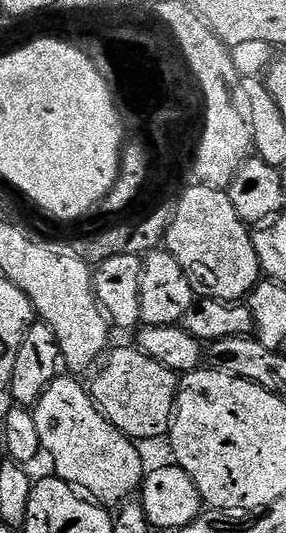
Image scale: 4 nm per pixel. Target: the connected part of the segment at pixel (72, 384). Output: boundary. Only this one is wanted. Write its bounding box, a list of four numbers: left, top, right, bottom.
[32,375,147,507]

